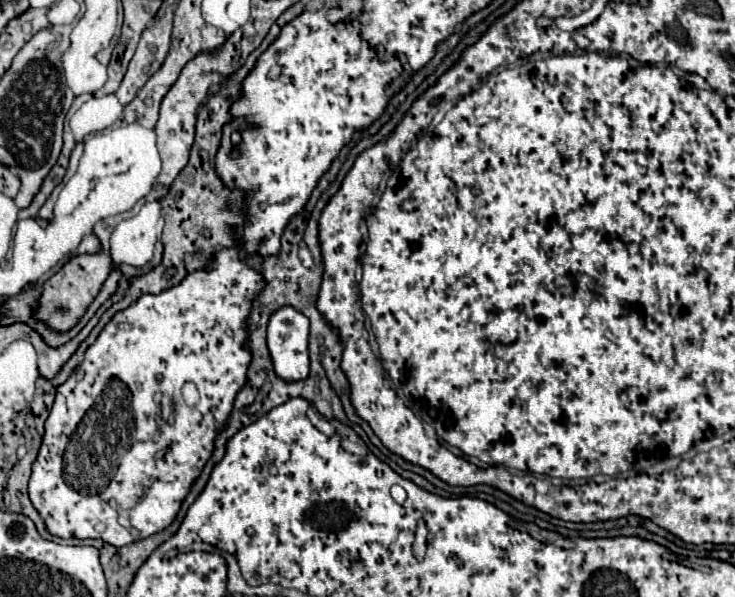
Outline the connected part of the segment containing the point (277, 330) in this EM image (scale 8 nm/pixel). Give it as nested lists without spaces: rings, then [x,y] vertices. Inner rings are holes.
[[[283,307],[283,309],[275,311],[271,315],[271,319],[269,319],[267,347],[269,347],[269,353],[271,353],[273,369],[287,383],[295,383],[295,381],[307,379],[307,375],[309,375],[307,335],[309,335],[309,319],[303,313],[299,313],[297,309],[293,309],[293,307]]]

